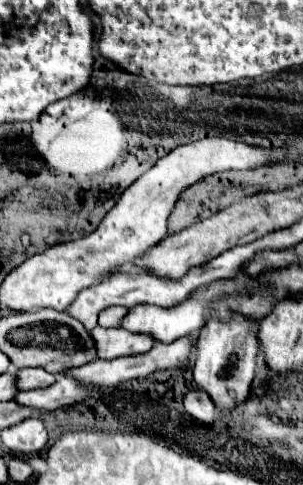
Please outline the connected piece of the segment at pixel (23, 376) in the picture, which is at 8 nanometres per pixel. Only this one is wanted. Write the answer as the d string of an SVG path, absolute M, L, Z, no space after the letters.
M22 368L16 370L16 386L20 390L36 390L36 388L44 388L44 386L52 386L56 382L54 374L48 374L40 368Z

